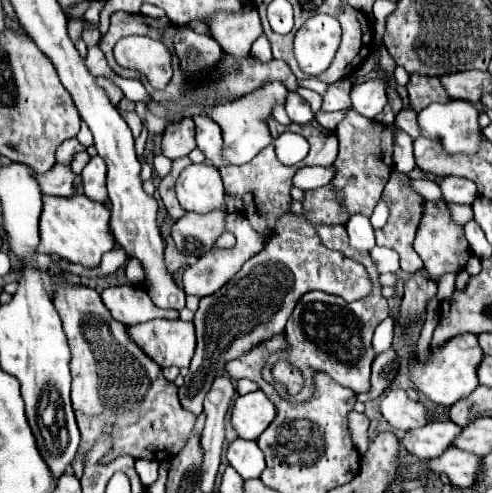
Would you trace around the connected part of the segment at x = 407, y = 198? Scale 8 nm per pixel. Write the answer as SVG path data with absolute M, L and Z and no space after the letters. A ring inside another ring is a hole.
M393 172L393 176L389 178L385 190L383 190L383 196L387 198L389 202L389 210L391 210L391 216L387 220L387 224L381 228L381 230L375 230L375 238L377 238L377 244L379 246L387 246L387 248L393 248L399 252L401 256L401 270L403 272L415 272L423 266L419 254L415 252L413 248L413 238L415 238L415 230L417 230L417 224L419 224L419 218L417 218L417 198L419 194L413 192L409 186L407 186L407 176L405 174L399 174L399 172Z

